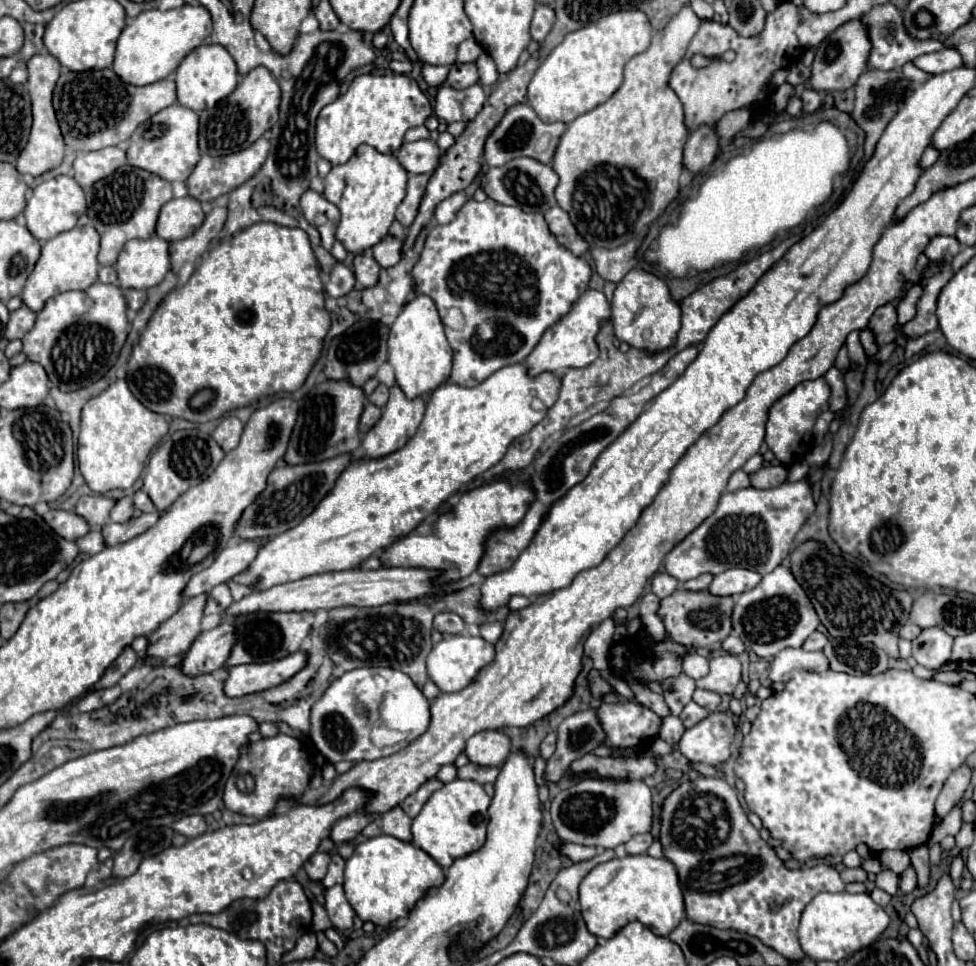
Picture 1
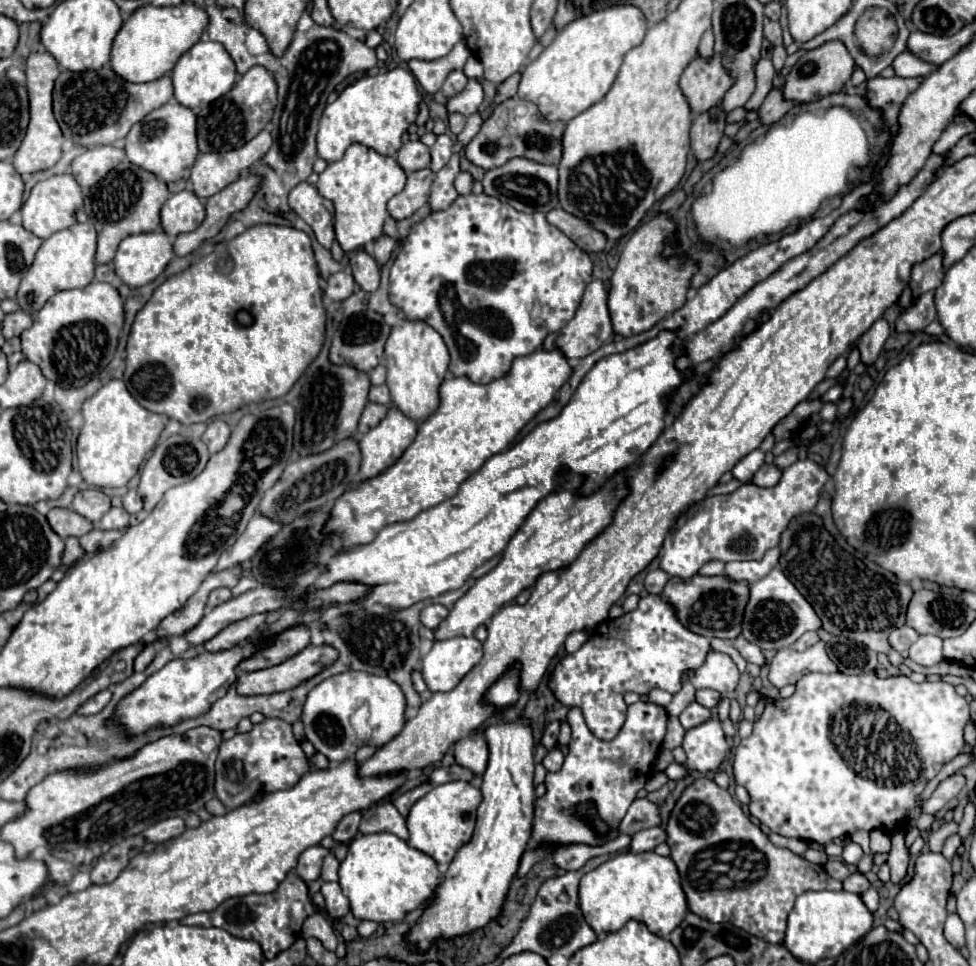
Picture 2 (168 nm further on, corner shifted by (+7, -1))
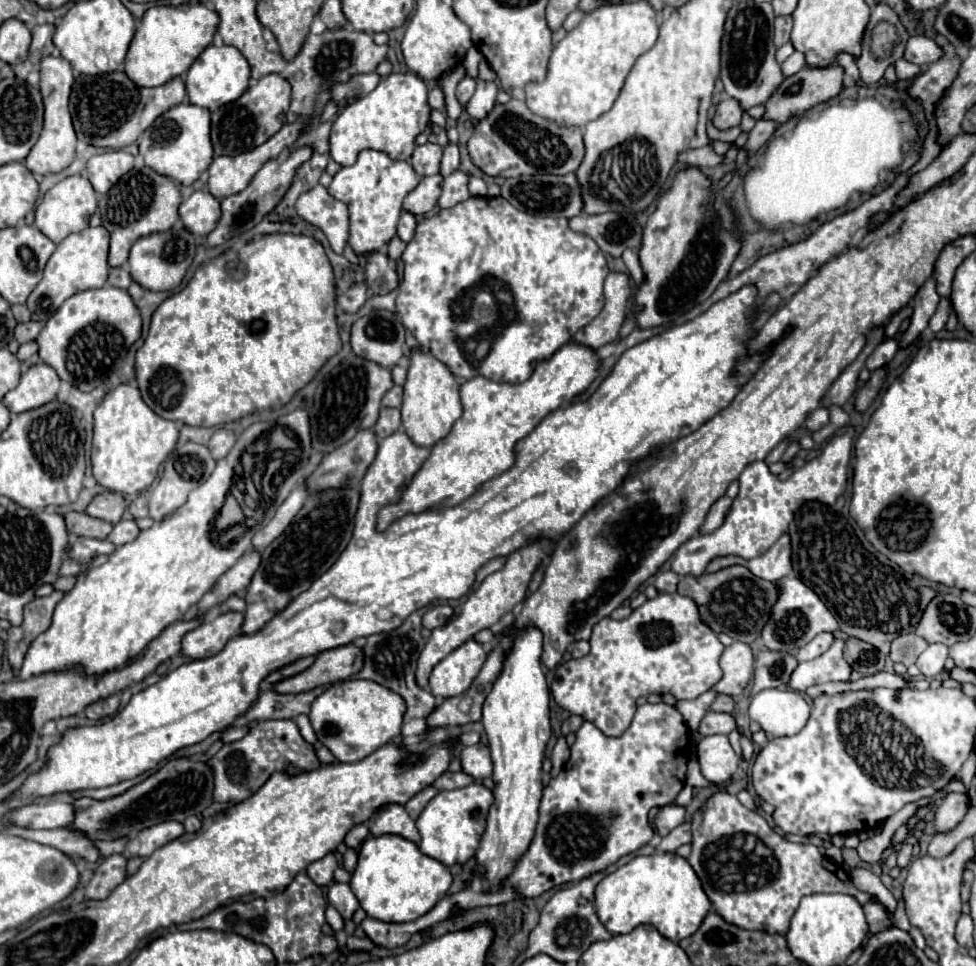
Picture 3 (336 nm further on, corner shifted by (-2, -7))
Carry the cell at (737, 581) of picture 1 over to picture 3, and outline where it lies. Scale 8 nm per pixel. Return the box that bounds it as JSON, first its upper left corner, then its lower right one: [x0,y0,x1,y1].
[747,534,791,582]

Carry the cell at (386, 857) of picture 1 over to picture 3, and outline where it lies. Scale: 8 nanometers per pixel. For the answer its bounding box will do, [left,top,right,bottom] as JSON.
[349,834,452,922]

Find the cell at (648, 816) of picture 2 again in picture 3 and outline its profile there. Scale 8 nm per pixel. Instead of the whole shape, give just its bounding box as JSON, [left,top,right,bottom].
[655,804,685,836]

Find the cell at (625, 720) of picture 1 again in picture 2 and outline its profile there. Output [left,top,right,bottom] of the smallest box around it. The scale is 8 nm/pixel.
[532,702,668,844]

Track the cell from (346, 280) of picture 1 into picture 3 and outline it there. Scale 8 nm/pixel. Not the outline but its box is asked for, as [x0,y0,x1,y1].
[337,284,367,314]

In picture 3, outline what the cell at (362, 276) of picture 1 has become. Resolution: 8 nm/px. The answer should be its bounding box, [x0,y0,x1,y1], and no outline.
[365,252,399,294]

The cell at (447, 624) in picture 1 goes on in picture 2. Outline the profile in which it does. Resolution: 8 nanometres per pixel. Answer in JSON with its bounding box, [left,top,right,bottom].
[420,604,448,630]

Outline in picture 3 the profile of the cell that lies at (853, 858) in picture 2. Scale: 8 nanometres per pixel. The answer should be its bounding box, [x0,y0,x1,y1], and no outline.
[857,796,937,864]

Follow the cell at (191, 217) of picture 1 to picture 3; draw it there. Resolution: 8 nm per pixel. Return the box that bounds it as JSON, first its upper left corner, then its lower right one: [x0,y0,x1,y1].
[179,190,221,236]

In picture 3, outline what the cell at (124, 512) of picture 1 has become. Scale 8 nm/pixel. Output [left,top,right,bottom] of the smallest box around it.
[107,520,139,546]

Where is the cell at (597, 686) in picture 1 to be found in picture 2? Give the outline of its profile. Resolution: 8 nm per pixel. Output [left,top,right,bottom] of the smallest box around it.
[550,594,710,740]

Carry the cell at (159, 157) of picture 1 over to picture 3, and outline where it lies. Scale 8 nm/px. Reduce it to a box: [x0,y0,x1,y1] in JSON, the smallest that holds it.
[139,102,213,184]

